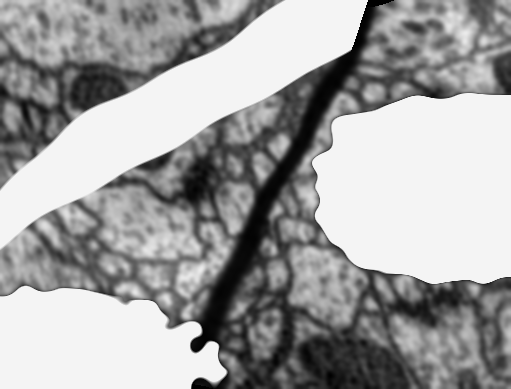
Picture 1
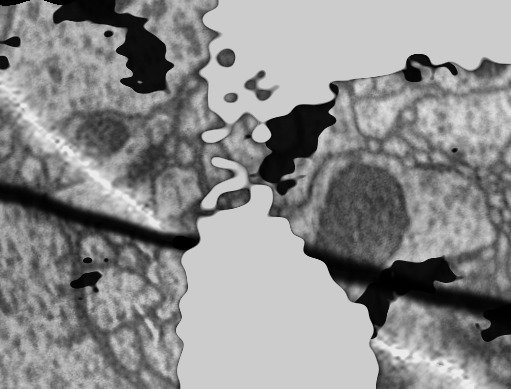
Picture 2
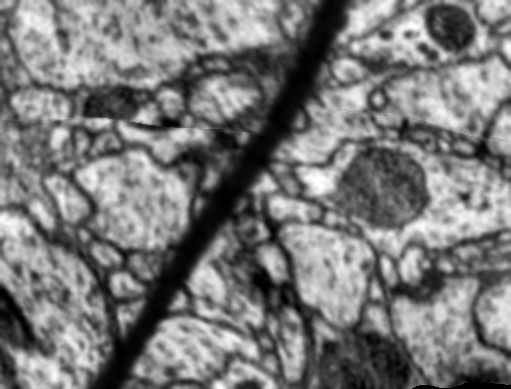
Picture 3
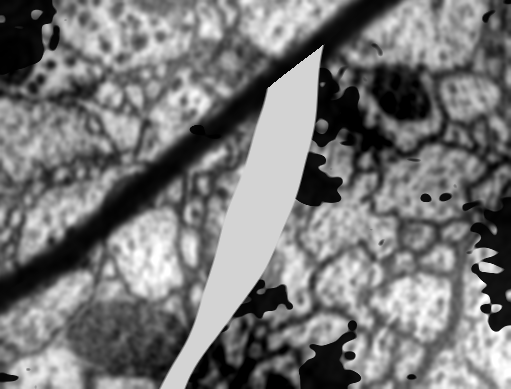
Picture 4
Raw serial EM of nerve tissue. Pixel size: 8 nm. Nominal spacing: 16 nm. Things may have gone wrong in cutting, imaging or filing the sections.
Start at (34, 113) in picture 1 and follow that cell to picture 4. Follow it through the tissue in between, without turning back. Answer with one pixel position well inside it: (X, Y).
(477, 133)

